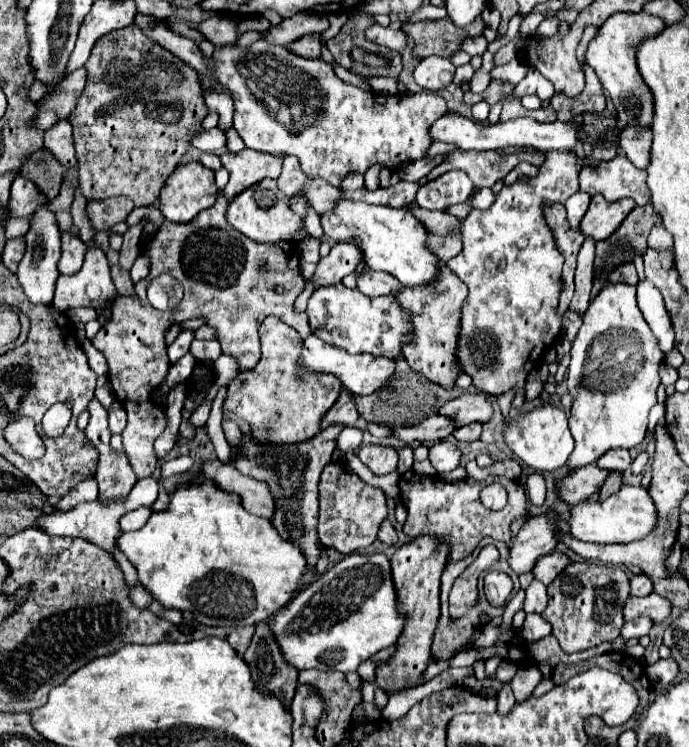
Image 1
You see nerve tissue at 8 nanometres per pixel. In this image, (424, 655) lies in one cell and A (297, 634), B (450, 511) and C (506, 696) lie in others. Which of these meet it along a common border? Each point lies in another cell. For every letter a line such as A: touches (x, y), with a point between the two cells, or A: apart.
A: touches (395, 601)
B: touches (435, 541)
C: apart

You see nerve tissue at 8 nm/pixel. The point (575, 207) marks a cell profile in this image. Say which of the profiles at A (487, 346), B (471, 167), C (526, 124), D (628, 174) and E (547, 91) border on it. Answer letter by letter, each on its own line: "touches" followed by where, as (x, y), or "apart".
A: touches (570, 195)
B: apart
C: apart
D: touches (585, 191)
E: apart

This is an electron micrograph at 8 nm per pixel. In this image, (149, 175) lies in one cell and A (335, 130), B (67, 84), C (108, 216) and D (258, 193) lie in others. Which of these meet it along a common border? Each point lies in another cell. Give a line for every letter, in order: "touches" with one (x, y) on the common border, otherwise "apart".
A: touches (172, 54)
B: touches (81, 92)
C: touches (114, 197)
D: apart

